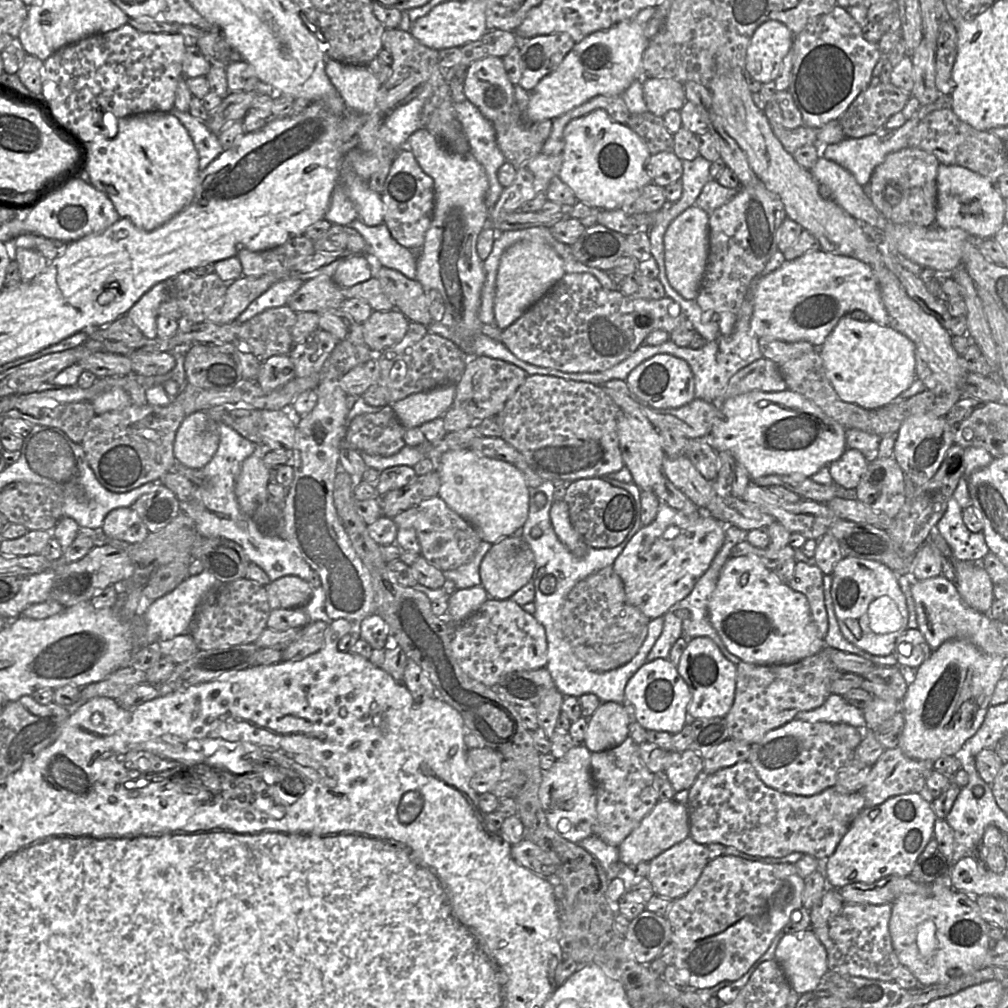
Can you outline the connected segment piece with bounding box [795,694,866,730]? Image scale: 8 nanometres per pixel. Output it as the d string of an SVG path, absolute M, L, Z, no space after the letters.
M830 694L816 709L798 713L795 719L811 723L844 723L860 730L866 727L862 710L848 704L843 696L837 694Z

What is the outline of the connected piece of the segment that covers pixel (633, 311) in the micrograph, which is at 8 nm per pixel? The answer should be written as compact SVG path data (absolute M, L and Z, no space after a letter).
M589 273L565 274L538 302L529 308L516 322L502 332L501 342L518 359L538 367L551 368L565 373L596 373L608 370L632 355L645 343L646 337L654 330L664 330L669 334L687 318L678 303L669 297L659 300L635 299L623 295L619 290L605 289Z

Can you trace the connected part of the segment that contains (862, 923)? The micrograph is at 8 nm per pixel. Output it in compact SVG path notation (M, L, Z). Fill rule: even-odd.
M845 903L842 910L824 926L810 927L826 949L828 970L868 979L894 981L894 970L900 963L889 932L891 912L890 903Z

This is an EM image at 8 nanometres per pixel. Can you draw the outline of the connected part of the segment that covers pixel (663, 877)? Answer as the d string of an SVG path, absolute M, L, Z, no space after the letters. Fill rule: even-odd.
M689 836L652 859L647 878L655 895L673 901L693 888L709 861L707 845L699 844Z

